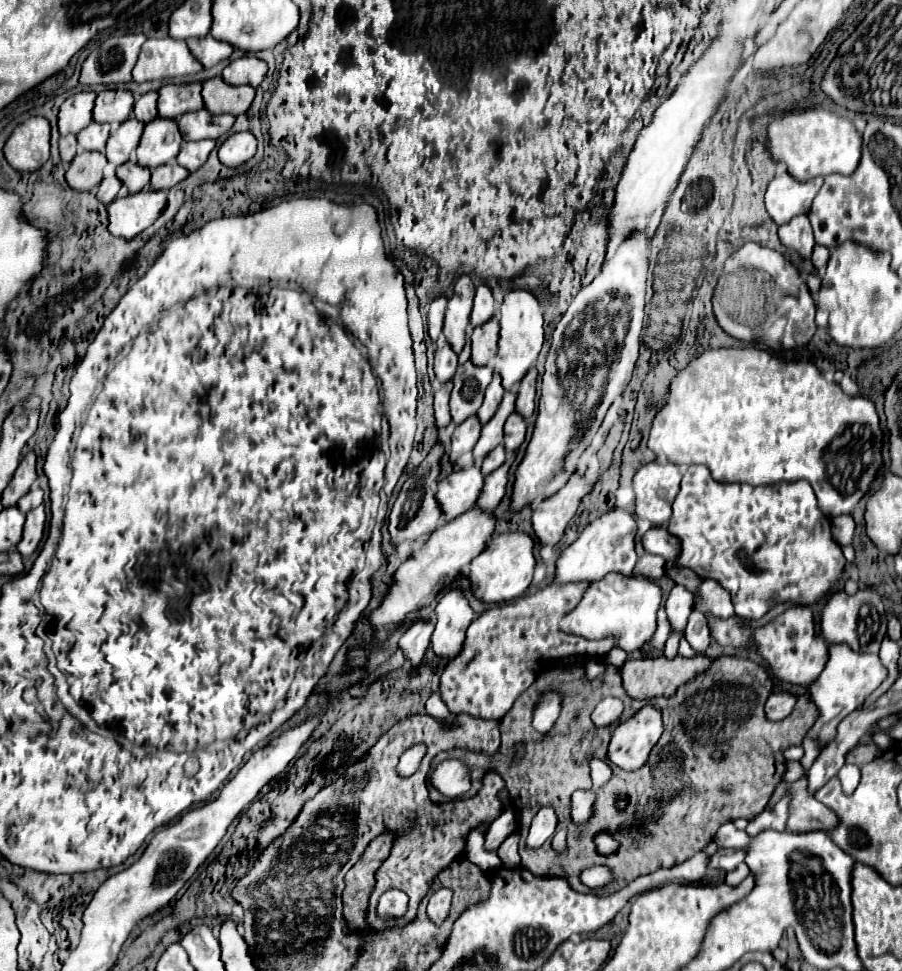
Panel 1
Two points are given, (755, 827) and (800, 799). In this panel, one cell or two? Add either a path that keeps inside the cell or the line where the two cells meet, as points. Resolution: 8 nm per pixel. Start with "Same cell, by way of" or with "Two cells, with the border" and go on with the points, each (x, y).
Two cells, with the border (768, 807), (775, 806), (775, 803), (779, 799), (781, 799), (781, 797), (784, 796), (786, 792), (790, 792), (789, 818), (786, 824), (786, 830)

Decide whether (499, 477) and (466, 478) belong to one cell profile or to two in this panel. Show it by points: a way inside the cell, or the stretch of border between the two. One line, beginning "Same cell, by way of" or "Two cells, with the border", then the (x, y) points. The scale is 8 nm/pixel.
Two cells, with the border (476, 506), (476, 502), (479, 498), (479, 493), (481, 493), (481, 489), (483, 488), (484, 476)

